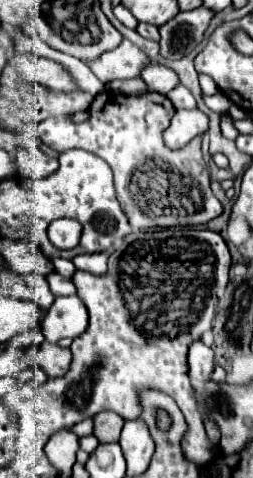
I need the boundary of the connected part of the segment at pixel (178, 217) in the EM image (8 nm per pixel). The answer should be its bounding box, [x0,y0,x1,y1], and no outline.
[37,91,223,231]

